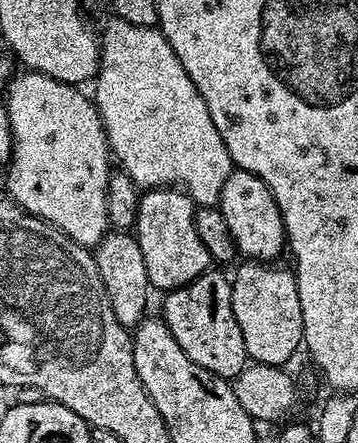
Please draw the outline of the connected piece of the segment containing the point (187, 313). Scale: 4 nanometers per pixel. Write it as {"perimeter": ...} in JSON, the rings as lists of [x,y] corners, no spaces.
{"perimeter":[[[218,269],[205,271],[196,281],[192,281],[183,287],[177,287],[174,291],[165,292],[160,317],[172,331],[172,337],[176,337],[176,345],[196,361],[204,369],[208,369],[221,379],[233,381],[248,366],[248,356],[244,349],[244,333],[240,333],[240,325],[236,325],[236,313],[232,313],[232,289],[231,280],[221,275]]]}

